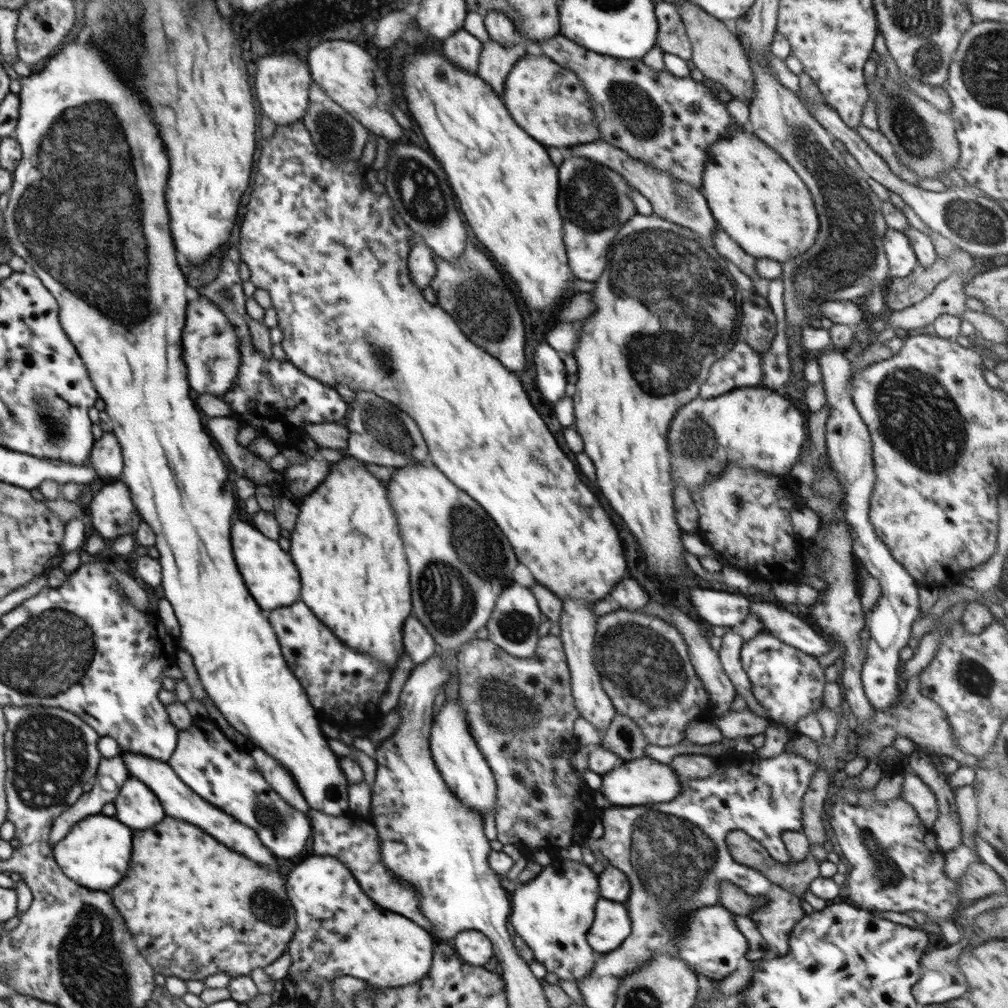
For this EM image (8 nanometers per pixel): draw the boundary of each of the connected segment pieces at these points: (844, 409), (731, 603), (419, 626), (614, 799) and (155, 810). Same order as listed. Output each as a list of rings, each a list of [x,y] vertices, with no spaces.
[[[830,346],[814,353],[827,396],[831,413],[827,422],[825,441],[828,458],[836,469],[843,486],[845,521],[851,530],[853,552],[858,562],[878,580],[880,598],[872,613],[865,616],[865,628],[870,632],[873,645],[866,650],[865,661],[861,670],[861,681],[868,702],[874,710],[888,710],[899,701],[898,669],[903,665],[900,652],[907,648],[911,638],[912,624],[921,617],[919,609],[918,582],[914,581],[906,569],[891,556],[888,547],[878,538],[869,521],[869,500],[874,488],[875,474],[873,469],[872,443],[869,428],[862,420],[853,403],[853,398],[846,391],[851,371],[851,364],[844,352]]]
[[[696,588],[690,592],[690,602],[694,604],[694,612],[698,613],[698,618],[712,627],[737,629],[747,620],[750,613],[750,602],[744,594]]]
[[[409,616],[405,620],[402,626],[402,644],[416,665],[428,661],[437,652],[434,638],[428,634],[428,630],[416,617]]]
[[[646,756],[622,762],[618,767],[602,776],[601,793],[612,807],[640,806],[652,802],[670,802],[680,794],[680,776],[666,764],[660,764]]]
[[[128,777],[114,799],[116,818],[134,830],[156,826],[166,814],[159,798],[139,778]]]

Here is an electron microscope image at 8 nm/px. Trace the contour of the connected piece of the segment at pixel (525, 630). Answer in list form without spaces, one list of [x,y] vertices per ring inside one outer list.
[[[514,581],[510,586],[502,589],[502,594],[496,600],[494,611],[485,626],[488,630],[488,639],[512,656],[530,658],[535,655],[538,640],[540,640],[539,628],[542,624],[540,619],[542,615],[530,588]]]

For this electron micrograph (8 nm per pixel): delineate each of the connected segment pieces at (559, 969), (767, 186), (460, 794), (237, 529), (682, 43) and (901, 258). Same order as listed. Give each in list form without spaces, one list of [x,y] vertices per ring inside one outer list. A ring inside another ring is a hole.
[[[557,859],[556,863],[543,867],[532,880],[519,884],[509,895],[510,922],[547,972],[553,972],[562,981],[576,982],[591,975],[600,954],[587,943],[587,932],[592,926],[601,892],[599,875],[590,865]]]
[[[744,128],[711,146],[704,161],[702,188],[718,226],[754,258],[788,262],[816,242],[820,224],[804,181],[780,154]]]
[[[458,699],[445,701],[440,708],[440,714],[436,714],[431,726],[430,748],[436,768],[444,777],[454,796],[458,797],[469,809],[476,811],[482,820],[489,812],[494,813],[497,801],[495,776],[470,732]]]
[[[234,520],[231,526],[231,545],[238,571],[260,609],[266,612],[280,606],[290,606],[300,598],[298,570],[290,556],[278,546],[278,542],[272,542],[260,534],[256,528],[252,528],[251,523]]]
[[[671,2],[660,3],[655,6],[655,15],[659,24],[656,46],[663,52],[690,60],[693,55],[691,42],[676,7]]]
[[[886,230],[883,238],[889,277],[907,277],[919,263],[909,238],[896,230]]]

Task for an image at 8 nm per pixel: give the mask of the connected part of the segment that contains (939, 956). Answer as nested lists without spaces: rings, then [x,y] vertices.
[[[960,942],[926,952],[921,958],[921,976],[912,994],[920,1006],[942,1004],[967,993],[967,980],[957,965],[962,952]]]

